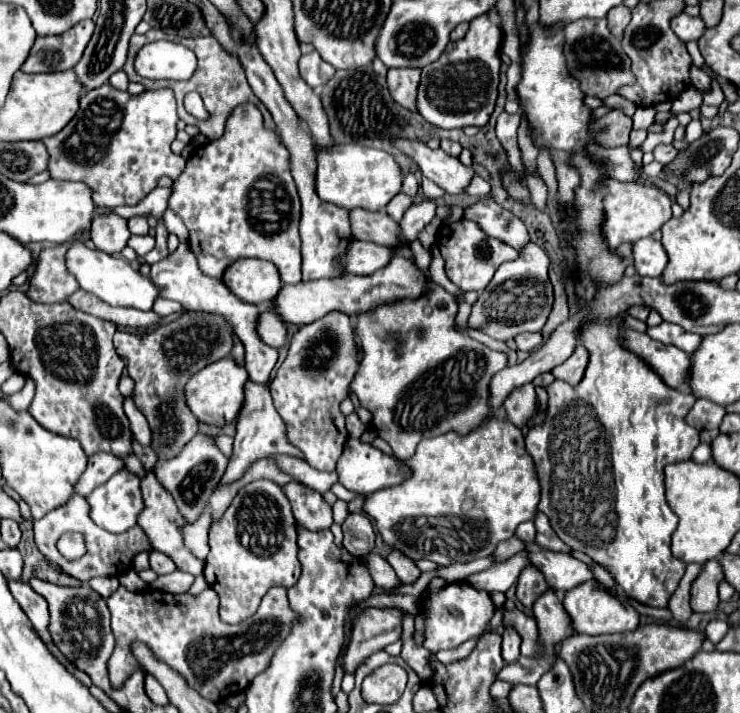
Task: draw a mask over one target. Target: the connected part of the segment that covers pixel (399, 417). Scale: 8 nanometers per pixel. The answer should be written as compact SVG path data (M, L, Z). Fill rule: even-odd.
M430 282L428 294L418 300L384 304L368 314L358 316L356 336L360 338L364 358L350 384L350 390L358 396L360 406L372 412L374 432L378 436L390 436L390 442L396 442L396 458L410 458L416 452L418 442L424 438L434 438L448 432L464 436L494 414L490 408L490 380L498 370L506 368L508 358L506 354L494 352L472 340L468 334L456 332L456 312L458 304L454 296ZM418 330L424 330L424 334L420 336Z

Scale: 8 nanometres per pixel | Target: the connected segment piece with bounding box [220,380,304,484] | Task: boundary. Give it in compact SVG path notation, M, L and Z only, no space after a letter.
M248 382L248 398L244 404L244 410L240 412L238 424L236 424L236 436L234 436L234 452L228 460L228 468L220 480L220 484L232 484L236 480L240 480L244 476L244 472L258 460L276 456L276 454L288 454L288 456L296 456L300 460L304 460L302 452L292 446L286 440L286 426L280 418L280 414L276 412L272 398L270 398L270 388L268 386L256 386L256 382Z

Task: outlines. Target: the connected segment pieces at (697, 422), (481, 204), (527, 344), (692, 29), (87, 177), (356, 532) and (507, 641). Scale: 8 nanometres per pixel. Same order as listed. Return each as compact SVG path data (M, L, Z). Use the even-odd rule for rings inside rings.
M696 400L696 404L686 414L686 424L690 424L696 430L712 430L720 426L724 414L724 408L716 406L714 402L710 404L706 400Z
M492 198L478 200L464 208L464 218L476 222L487 236L497 238L516 250L521 250L530 237L523 222L520 222L512 212L504 210Z
M524 332L524 334L518 334L516 338L514 338L514 342L516 342L516 346L518 346L518 350L522 350L522 352L532 352L532 350L536 350L540 344L542 344L542 334L532 334L532 332Z
M678 14L678 16L674 16L672 20L670 20L670 28L674 30L674 34L678 36L678 38L682 38L684 42L688 42L688 40L698 40L702 34L704 34L704 30L706 30L706 26L704 26L704 22L702 22L702 18L700 16L688 16L688 14Z
M106 84L94 88L84 94L76 118L56 136L42 140L50 154L50 178L86 182L94 190L96 206L108 210L126 204L134 206L156 188L160 176L170 176L174 180L184 170L186 160L170 150L170 144L176 140L176 122L176 98L170 88L142 92L138 96L112 90L112 86ZM110 118L114 118L114 130L106 128ZM96 122L104 122L98 136L94 134Z
M350 514L346 522L342 524L344 532L344 548L356 556L356 558L366 558L366 554L372 552L374 548L374 528L370 520L364 518L364 514Z
M506 628L502 636L502 658L506 664L512 664L520 658L520 636L514 628Z

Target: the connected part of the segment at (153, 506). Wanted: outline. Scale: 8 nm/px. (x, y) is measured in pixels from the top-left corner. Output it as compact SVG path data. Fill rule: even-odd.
M146 470L146 474L142 476L140 482L140 490L142 490L142 498L144 498L144 508L138 514L138 526L144 530L152 550L166 554L176 568L190 572L192 576L200 576L204 572L204 562L198 560L186 546L184 546L184 538L182 538L182 528L188 524L188 520L184 520L184 516L178 512L174 498L168 494L168 490L158 482L154 470Z

